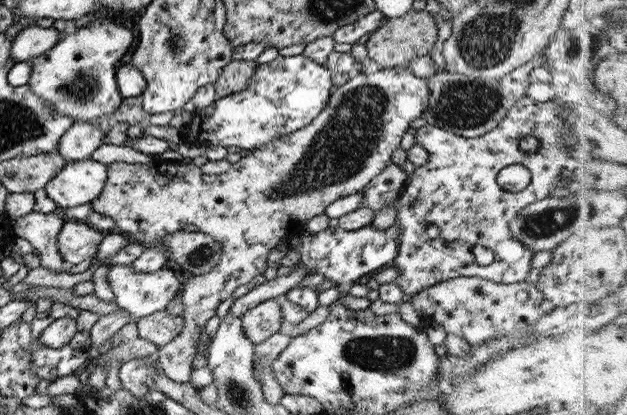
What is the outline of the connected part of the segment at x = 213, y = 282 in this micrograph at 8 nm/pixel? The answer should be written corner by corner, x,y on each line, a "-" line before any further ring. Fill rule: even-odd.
391,67
388,69
379,69
371,71
364,71
363,73
357,73
352,75
345,83
341,84
340,87
333,88
330,91
329,100
325,108
311,120
307,126
284,134
279,139
275,139
273,142
268,142
266,145
255,147
249,150
248,155
241,157
239,161
233,163
228,169
225,169
221,173
211,174
202,173
202,170
193,165
190,161
164,161
159,158
151,158
151,161
144,164
127,164
121,161
106,164
106,179
104,180
101,192
93,199
89,201
93,212
98,212
103,216
108,216
114,222
115,231
121,234
130,234
134,236
134,240
137,243
144,244
145,246
151,246
155,244
155,241
159,241
166,234
177,232
185,228
185,224
193,224
197,231
208,234
220,244
221,255
217,265
207,272
205,275
196,275
185,280
185,284
182,284
180,292
180,303
182,304
182,319
184,320
184,326
180,335
169,341
168,344
164,344
158,347
155,352
156,364
158,369
165,374
175,383
185,383
190,380
190,372
192,371
192,360
196,351
196,342
201,336
201,329
212,316
215,315
216,307
222,301
230,298
231,294
235,291
235,288
243,286
252,282
256,276
263,274
266,269
266,259
272,248
275,248
277,244
289,241
293,235
290,230
295,230
297,224
300,227
305,226
305,222
314,216
324,214
324,210
338,198
359,192
362,188
373,178
376,174
379,174
381,170
390,162
390,156
393,154
393,150
400,144
401,137
406,133
409,128
409,122
422,116
423,109
426,107
429,87
427,86
426,80
417,78
407,67

